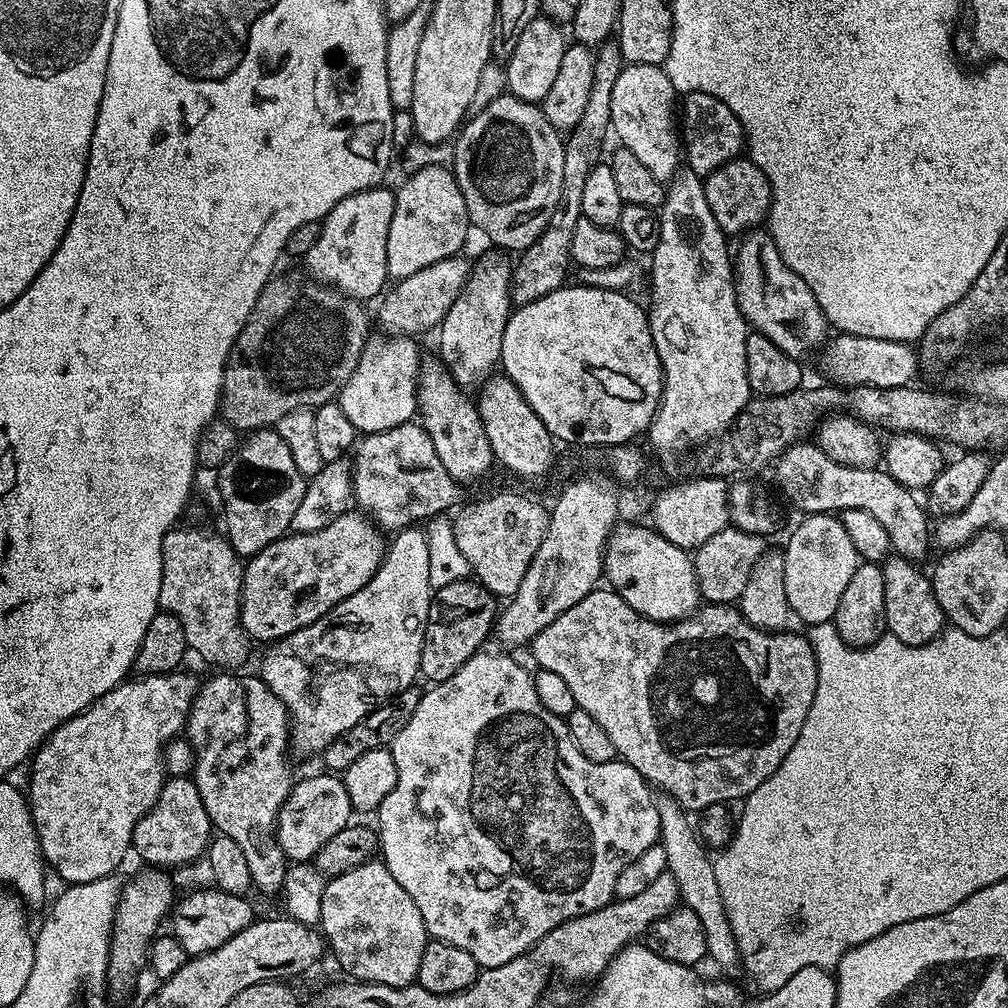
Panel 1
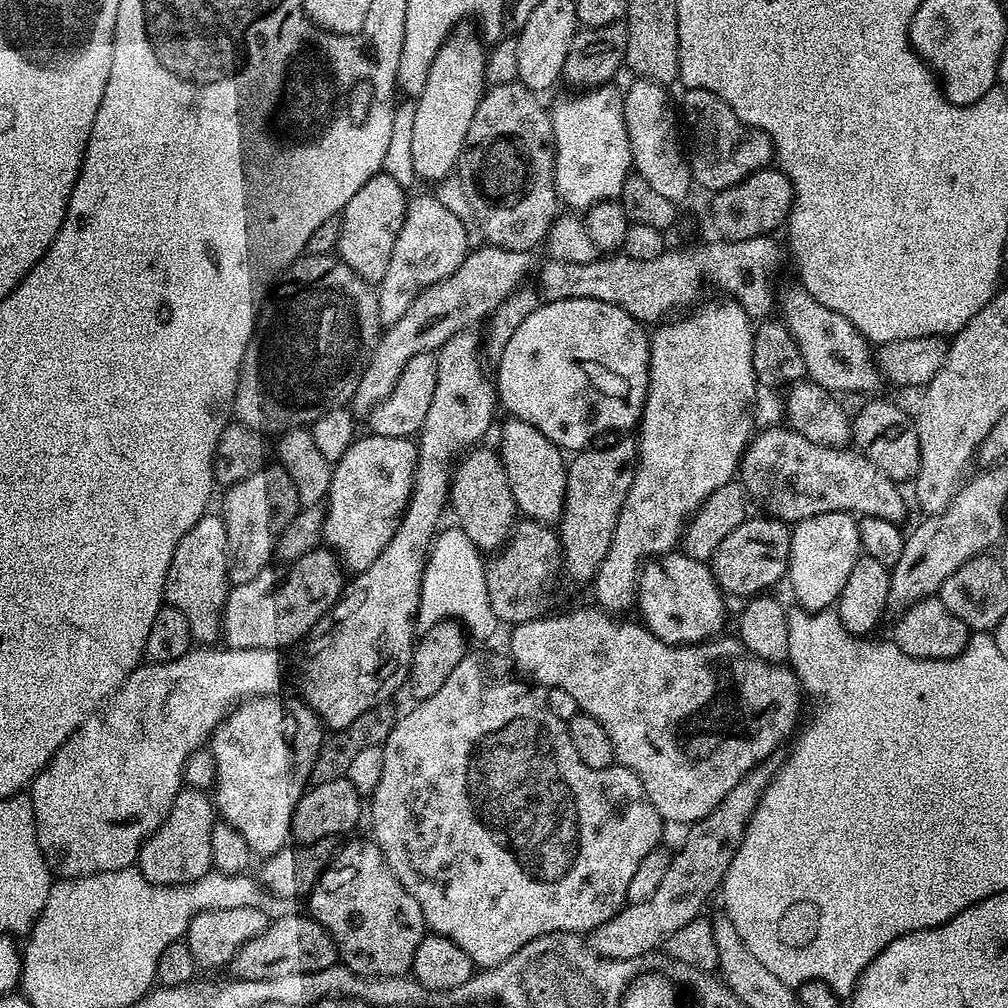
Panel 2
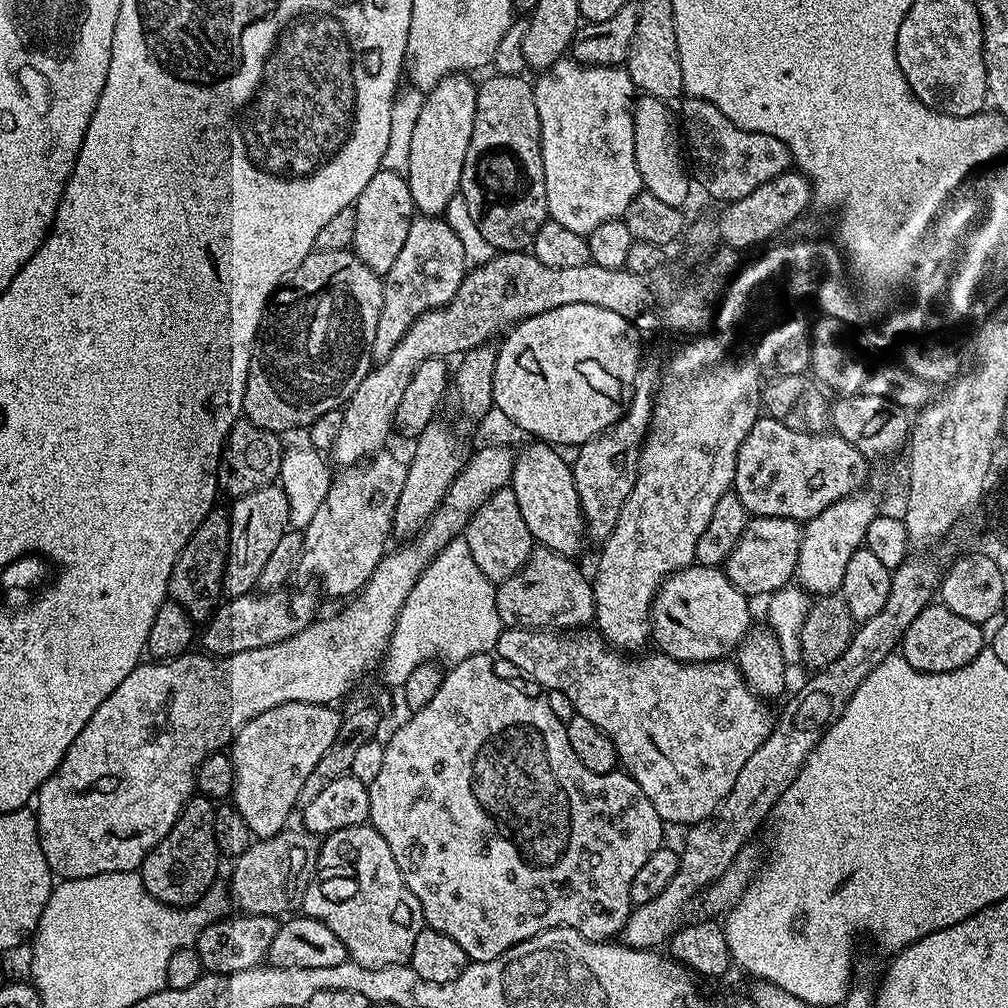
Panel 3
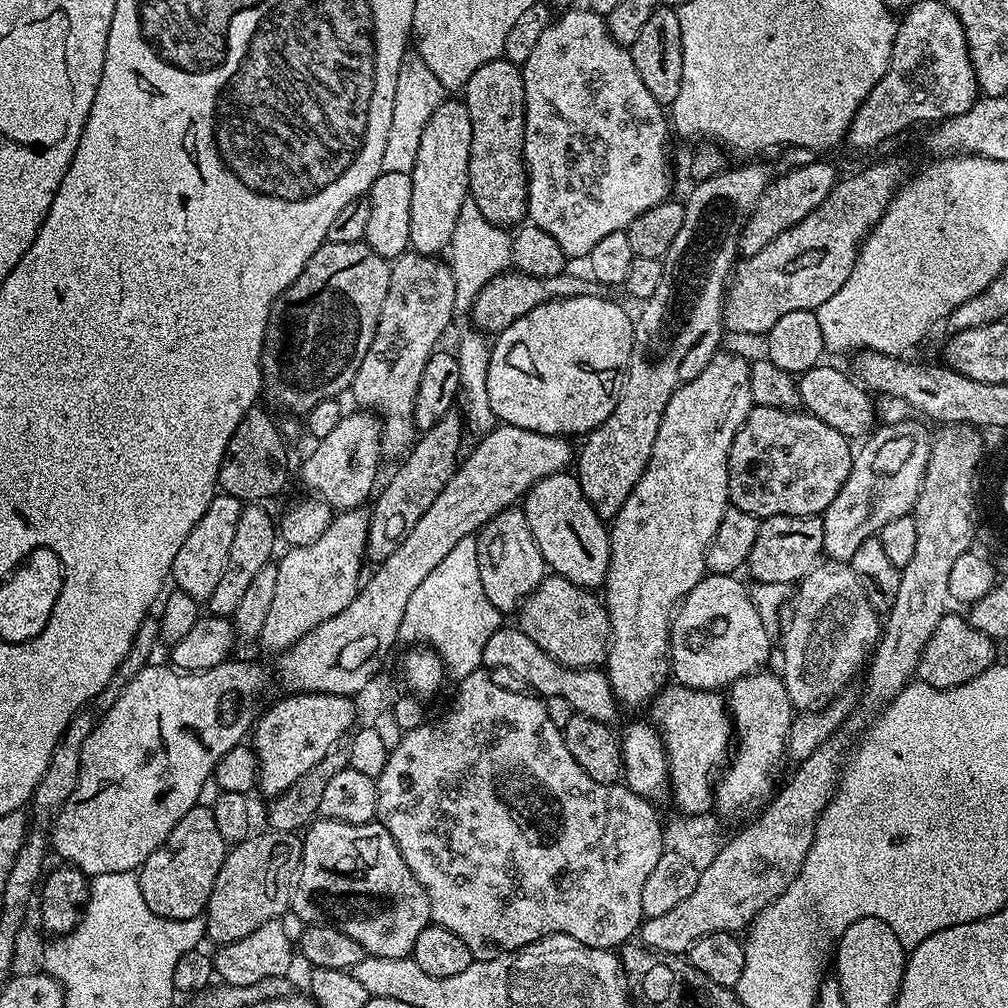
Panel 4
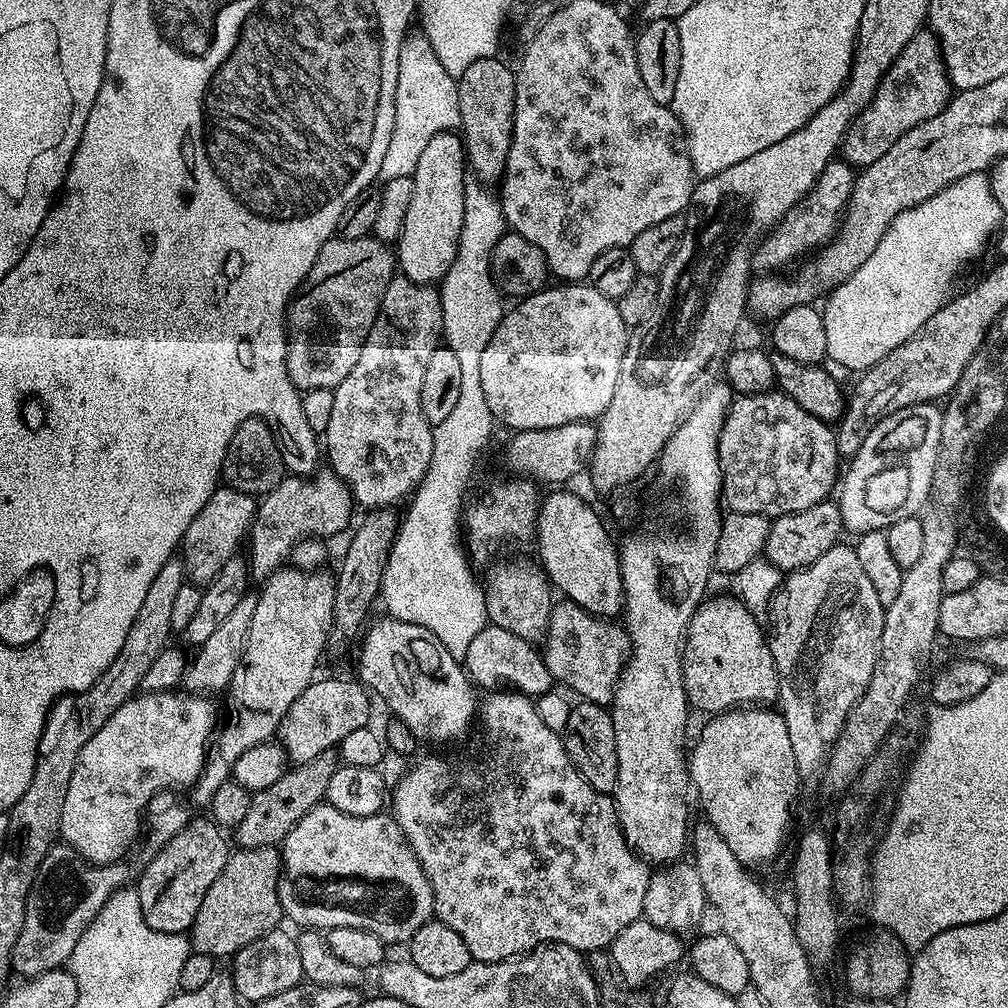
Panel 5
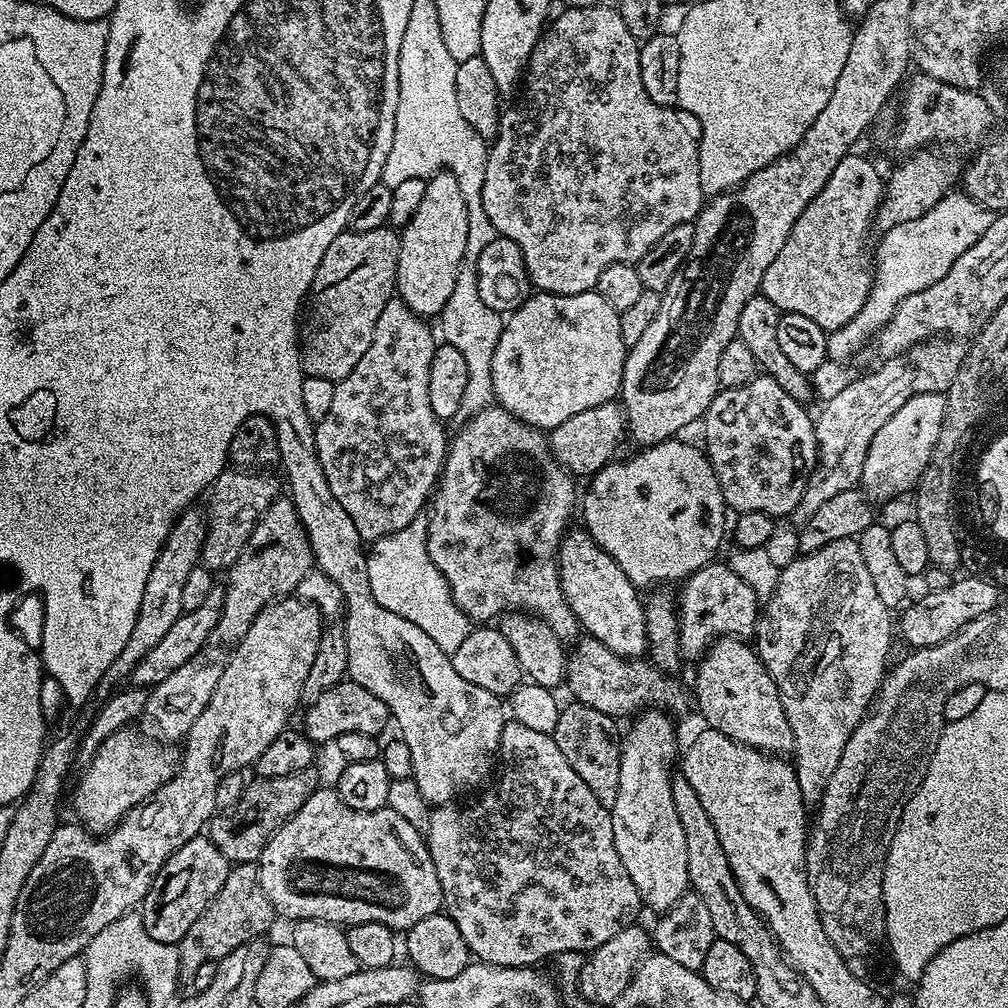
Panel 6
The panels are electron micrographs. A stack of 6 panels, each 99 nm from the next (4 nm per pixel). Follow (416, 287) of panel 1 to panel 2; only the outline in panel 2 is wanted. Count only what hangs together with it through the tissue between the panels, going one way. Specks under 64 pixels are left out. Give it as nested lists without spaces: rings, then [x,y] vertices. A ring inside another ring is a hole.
[[[476,246],[460,263],[458,270],[442,282],[420,292],[418,298],[398,318],[398,322],[387,325],[377,339],[372,357],[364,367],[358,390],[353,394],[350,407],[353,413],[367,414],[375,404],[386,399],[394,390],[406,362],[423,352],[435,353],[450,338],[471,329],[472,324],[487,321],[492,312],[515,288],[525,283],[524,275],[532,268],[533,257],[527,252],[515,252],[505,248]]]

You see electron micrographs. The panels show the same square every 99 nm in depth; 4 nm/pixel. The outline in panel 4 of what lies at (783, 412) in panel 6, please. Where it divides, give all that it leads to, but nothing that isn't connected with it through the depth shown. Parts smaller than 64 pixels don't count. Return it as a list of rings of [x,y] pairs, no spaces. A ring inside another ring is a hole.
[[[753,407],[744,425],[734,434],[734,442],[728,455],[728,499],[731,507],[749,512],[750,515],[766,516],[820,516],[838,498],[838,490],[846,482],[852,469],[854,448],[849,437],[843,436],[834,426],[826,426],[804,410]]]

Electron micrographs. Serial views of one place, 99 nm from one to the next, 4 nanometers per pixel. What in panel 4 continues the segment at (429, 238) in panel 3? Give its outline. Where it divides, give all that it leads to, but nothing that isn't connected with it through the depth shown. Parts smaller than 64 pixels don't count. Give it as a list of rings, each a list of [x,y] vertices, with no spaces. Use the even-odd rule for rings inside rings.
[[[406,251],[391,261],[390,290],[386,290],[386,302],[382,302],[382,314],[378,318],[378,326],[374,330],[374,338],[370,342],[370,350],[366,350],[366,358],[362,358],[362,366],[358,366],[358,374],[354,374],[354,382],[350,396],[357,400],[359,407],[371,410],[380,421],[380,451],[385,457],[403,457],[412,447],[418,436],[418,429],[412,411],[414,398],[418,394],[418,382],[426,370],[432,353],[437,351],[440,335],[448,328],[452,316],[457,315],[454,306],[454,274],[450,274],[447,263],[436,256],[421,256],[419,252]]]

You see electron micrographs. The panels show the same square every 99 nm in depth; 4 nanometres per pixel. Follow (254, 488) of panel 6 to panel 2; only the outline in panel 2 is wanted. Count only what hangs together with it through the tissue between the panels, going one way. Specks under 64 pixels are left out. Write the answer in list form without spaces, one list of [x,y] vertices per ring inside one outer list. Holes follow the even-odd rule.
[[[205,514],[178,542],[164,583],[164,598],[182,610],[190,622],[190,634],[200,646],[212,646],[221,639],[224,607],[230,591],[228,583],[228,535],[219,515]]]

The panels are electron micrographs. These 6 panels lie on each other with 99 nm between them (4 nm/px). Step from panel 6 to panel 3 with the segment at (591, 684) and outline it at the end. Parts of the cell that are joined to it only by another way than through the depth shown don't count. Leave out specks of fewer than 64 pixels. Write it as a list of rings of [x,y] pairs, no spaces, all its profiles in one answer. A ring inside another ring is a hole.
[[[552,558],[548,564],[548,584],[528,584],[524,574],[517,574],[503,581],[496,589],[496,605],[501,625],[508,630],[576,630],[579,624],[591,625],[596,619],[594,594],[591,579],[578,569],[572,568],[573,561],[568,558]]]

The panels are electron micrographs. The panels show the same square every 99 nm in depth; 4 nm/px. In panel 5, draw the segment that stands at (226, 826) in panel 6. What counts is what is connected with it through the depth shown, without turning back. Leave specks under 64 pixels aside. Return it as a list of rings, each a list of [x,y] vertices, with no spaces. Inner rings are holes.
[[[329,750],[318,754],[318,758],[310,758],[310,762],[289,767],[288,773],[274,786],[255,793],[250,802],[250,810],[246,810],[246,818],[234,830],[237,845],[240,848],[261,848],[267,844],[279,845],[327,797],[330,778],[338,767],[338,756],[335,751]]]

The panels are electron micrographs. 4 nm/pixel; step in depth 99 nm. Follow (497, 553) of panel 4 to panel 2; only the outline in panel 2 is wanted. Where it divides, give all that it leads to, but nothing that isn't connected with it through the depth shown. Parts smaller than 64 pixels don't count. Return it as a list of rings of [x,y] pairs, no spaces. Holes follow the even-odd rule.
[[[477,446],[465,452],[453,468],[450,508],[456,511],[455,523],[464,531],[466,538],[470,538],[470,542],[474,542],[481,550],[496,550],[508,538],[517,519],[518,509],[503,462],[493,449],[491,452],[484,447]]]

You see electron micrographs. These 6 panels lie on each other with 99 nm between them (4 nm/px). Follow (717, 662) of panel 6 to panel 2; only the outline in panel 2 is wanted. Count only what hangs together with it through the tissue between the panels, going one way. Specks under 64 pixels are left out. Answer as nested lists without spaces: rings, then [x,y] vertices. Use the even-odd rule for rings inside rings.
[[[673,550],[643,565],[638,576],[638,587],[634,593],[635,603],[640,603],[640,616],[645,628],[654,633],[658,639],[667,644],[703,644],[725,631],[724,600],[725,593],[720,591],[712,577],[712,569],[705,561],[695,560]]]

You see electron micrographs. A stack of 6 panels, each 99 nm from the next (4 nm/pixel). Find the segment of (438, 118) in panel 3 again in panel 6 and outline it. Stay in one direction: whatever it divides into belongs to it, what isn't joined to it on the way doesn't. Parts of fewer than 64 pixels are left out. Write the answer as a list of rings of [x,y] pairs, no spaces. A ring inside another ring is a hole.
[[[450,171],[437,172],[427,177],[426,194],[422,194],[422,203],[418,206],[414,218],[404,225],[400,232],[400,257],[396,267],[396,292],[399,299],[414,310],[414,314],[425,318],[439,317],[442,306],[450,299],[454,291],[454,282],[458,282],[460,267],[464,265],[466,254],[466,230],[468,229],[468,211],[466,198],[462,198],[462,189],[458,187],[458,178]]]

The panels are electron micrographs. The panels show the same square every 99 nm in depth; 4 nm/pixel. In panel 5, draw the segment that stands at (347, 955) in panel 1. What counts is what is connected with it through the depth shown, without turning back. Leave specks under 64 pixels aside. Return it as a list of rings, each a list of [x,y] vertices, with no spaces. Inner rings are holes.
[[[321,802],[282,841],[280,874],[280,911],[304,930],[327,930],[338,926],[354,926],[378,934],[385,945],[411,940],[414,930],[433,919],[432,887],[406,842],[398,822],[388,814],[351,816],[342,814],[334,805]]]

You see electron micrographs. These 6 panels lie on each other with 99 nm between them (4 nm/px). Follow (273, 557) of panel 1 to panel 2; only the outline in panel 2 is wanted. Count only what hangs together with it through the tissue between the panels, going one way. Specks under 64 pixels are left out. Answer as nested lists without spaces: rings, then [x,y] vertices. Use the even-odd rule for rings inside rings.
[[[320,546],[291,561],[289,568],[292,569],[285,580],[280,580],[275,567],[269,566],[250,578],[250,582],[237,584],[229,591],[222,625],[222,640],[227,647],[285,650],[295,640],[303,641],[321,623],[322,617],[331,613],[346,588],[346,572],[336,553]]]

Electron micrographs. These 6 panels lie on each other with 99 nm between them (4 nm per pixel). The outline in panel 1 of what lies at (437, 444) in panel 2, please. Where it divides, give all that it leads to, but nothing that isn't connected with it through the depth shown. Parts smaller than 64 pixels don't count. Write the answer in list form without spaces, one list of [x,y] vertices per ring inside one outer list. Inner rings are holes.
[[[491,250],[481,258],[469,273],[469,278],[454,306],[438,325],[440,353],[438,359],[447,368],[461,389],[469,390],[483,385],[497,371],[502,350],[502,334],[513,311],[512,270],[513,261],[503,251]],[[409,526],[391,537],[374,578],[350,598],[334,606],[323,620],[302,630],[294,630],[281,640],[273,640],[263,649],[264,661],[258,675],[286,706],[290,717],[290,748],[300,756],[323,753],[334,738],[350,726],[362,722],[373,708],[388,703],[392,697],[413,687],[420,676],[420,659],[424,649],[424,631],[434,589],[430,582],[430,546],[426,546],[424,528]],[[348,624],[372,624],[372,628],[351,628]]]

